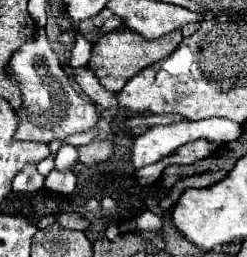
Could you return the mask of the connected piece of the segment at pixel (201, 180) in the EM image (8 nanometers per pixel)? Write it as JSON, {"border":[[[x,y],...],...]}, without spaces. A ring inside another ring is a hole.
{"border":[[[217,170],[217,172],[203,172],[203,174],[195,174],[195,176],[181,178],[181,180],[169,190],[169,194],[167,194],[163,200],[159,200],[159,208],[161,208],[163,212],[167,212],[167,210],[171,208],[171,204],[177,202],[177,198],[181,196],[181,192],[183,192],[185,188],[207,188],[207,186],[211,186],[213,182],[219,182],[225,174],[227,174],[225,170],[223,170],[223,172]]]}

